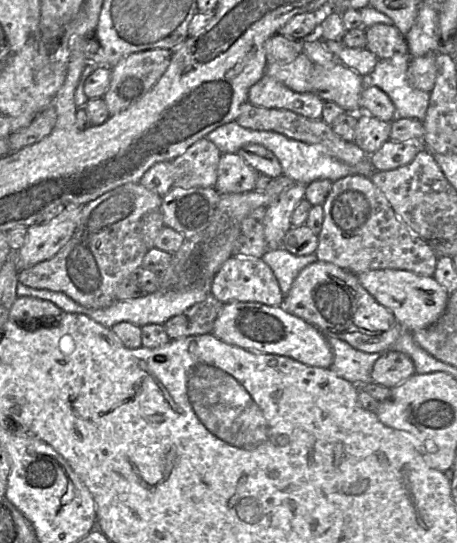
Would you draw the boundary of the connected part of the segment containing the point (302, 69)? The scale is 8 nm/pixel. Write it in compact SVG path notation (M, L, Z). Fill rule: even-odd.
M303 53L290 63L268 62L265 74L298 93L310 93L315 64Z

